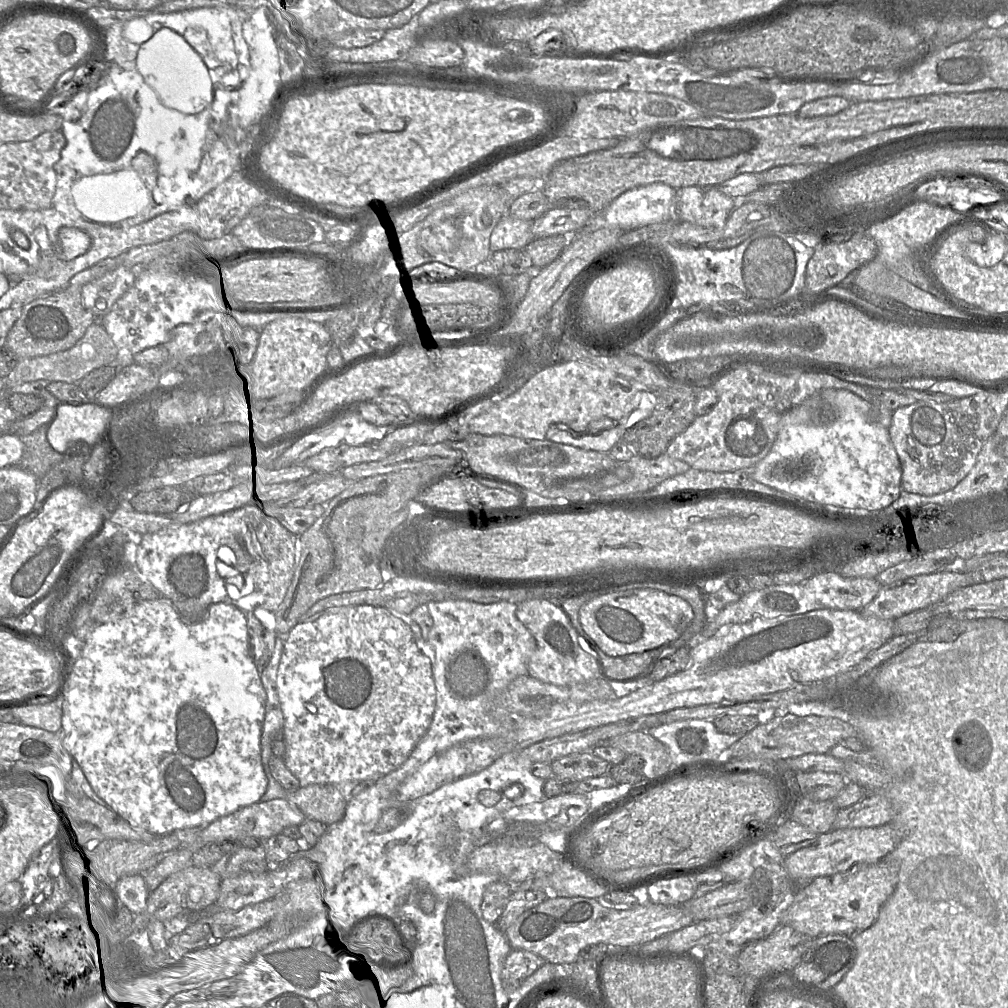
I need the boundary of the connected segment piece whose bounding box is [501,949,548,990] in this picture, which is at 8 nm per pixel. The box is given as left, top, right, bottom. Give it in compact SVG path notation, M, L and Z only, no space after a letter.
M512 949L504 961L501 973L503 986L516 990L538 968L548 962L541 955L523 949Z

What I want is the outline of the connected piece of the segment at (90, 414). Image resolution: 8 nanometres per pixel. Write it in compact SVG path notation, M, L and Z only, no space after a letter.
M93 401L81 404L60 403L53 419L46 426L47 440L51 447L62 455L88 453L105 437L111 421L111 413Z

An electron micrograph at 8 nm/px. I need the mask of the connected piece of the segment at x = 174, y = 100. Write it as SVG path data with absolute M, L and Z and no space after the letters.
M160 27L143 42L137 51L136 69L168 108L184 114L197 114L208 108L214 97L210 75L216 69L208 69L201 56L175 31Z

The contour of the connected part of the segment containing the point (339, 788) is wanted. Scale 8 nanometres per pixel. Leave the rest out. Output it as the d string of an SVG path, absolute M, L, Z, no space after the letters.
M300 785L296 790L289 791L289 800L306 818L331 825L343 818L350 795L357 788L356 785Z

